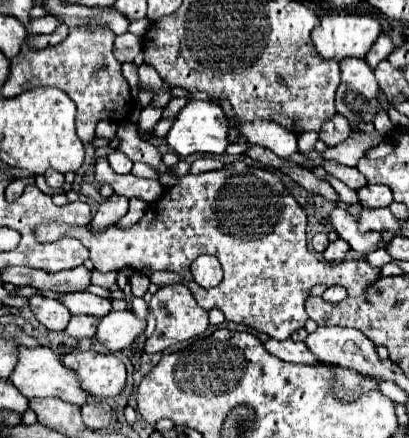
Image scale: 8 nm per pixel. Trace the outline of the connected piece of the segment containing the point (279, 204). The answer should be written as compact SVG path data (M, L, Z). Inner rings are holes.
M237 160L225 170L183 176L179 186L165 190L157 202L149 204L141 222L131 228L107 226L93 232L89 226L41 222L35 226L35 234L43 244L57 242L63 236L81 240L99 272L121 270L125 264L145 276L157 270L177 272L201 308L219 308L229 322L245 324L275 340L285 340L305 326L309 316L303 304L315 284L341 284L347 294L355 298L381 278L381 268L371 266L367 260L345 260L339 264L319 262L315 254L307 250L305 224L307 216L303 208L275 174ZM235 252L243 252L243 260L249 256L247 264L235 262ZM201 254L217 256L223 266L223 280L217 288L205 290L189 280L189 266ZM239 266L247 266L251 284L239 274L243 270Z

